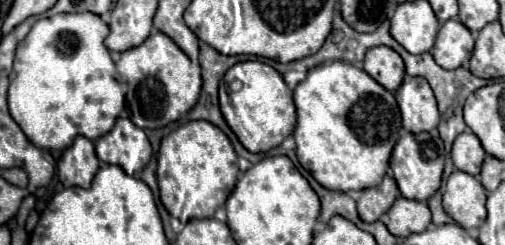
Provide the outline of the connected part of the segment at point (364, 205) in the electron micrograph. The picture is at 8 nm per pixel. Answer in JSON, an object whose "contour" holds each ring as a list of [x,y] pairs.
{"contour":[[[385,177],[381,185],[377,187],[369,187],[361,191],[361,197],[357,201],[357,213],[363,221],[373,223],[379,221],[383,213],[389,211],[389,205],[393,205],[393,201],[397,199],[399,189],[393,177]]]}

